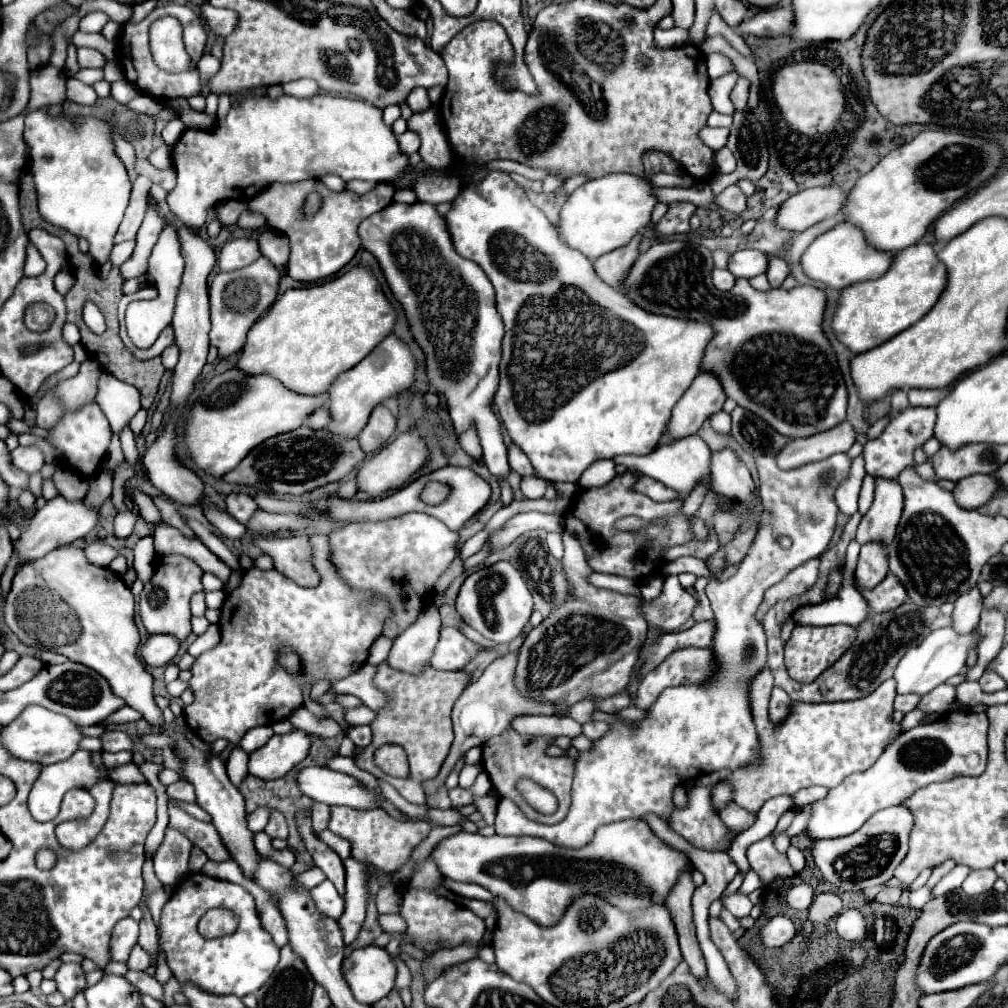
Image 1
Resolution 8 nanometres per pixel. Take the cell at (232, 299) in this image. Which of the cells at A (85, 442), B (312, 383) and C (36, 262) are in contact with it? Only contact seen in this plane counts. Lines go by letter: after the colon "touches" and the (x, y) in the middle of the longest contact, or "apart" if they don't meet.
A: apart
B: touches (256, 322)
C: apart

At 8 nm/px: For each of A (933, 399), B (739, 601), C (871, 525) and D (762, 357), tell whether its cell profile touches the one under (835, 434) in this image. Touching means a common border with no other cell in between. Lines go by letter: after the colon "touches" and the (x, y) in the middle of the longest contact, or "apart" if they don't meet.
A: apart
B: touches (805, 463)
C: apart
D: touches (820, 431)

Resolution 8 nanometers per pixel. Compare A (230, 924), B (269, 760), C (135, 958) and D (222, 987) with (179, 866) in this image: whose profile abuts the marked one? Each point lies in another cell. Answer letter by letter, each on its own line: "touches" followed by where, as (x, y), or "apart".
A: apart
B: apart
C: apart
D: touches (181, 881)

